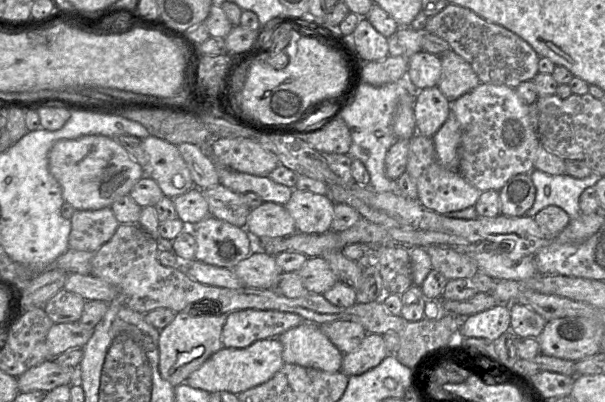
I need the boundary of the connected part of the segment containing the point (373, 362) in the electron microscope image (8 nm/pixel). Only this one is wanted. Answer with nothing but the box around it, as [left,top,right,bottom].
[341,333,387,377]

